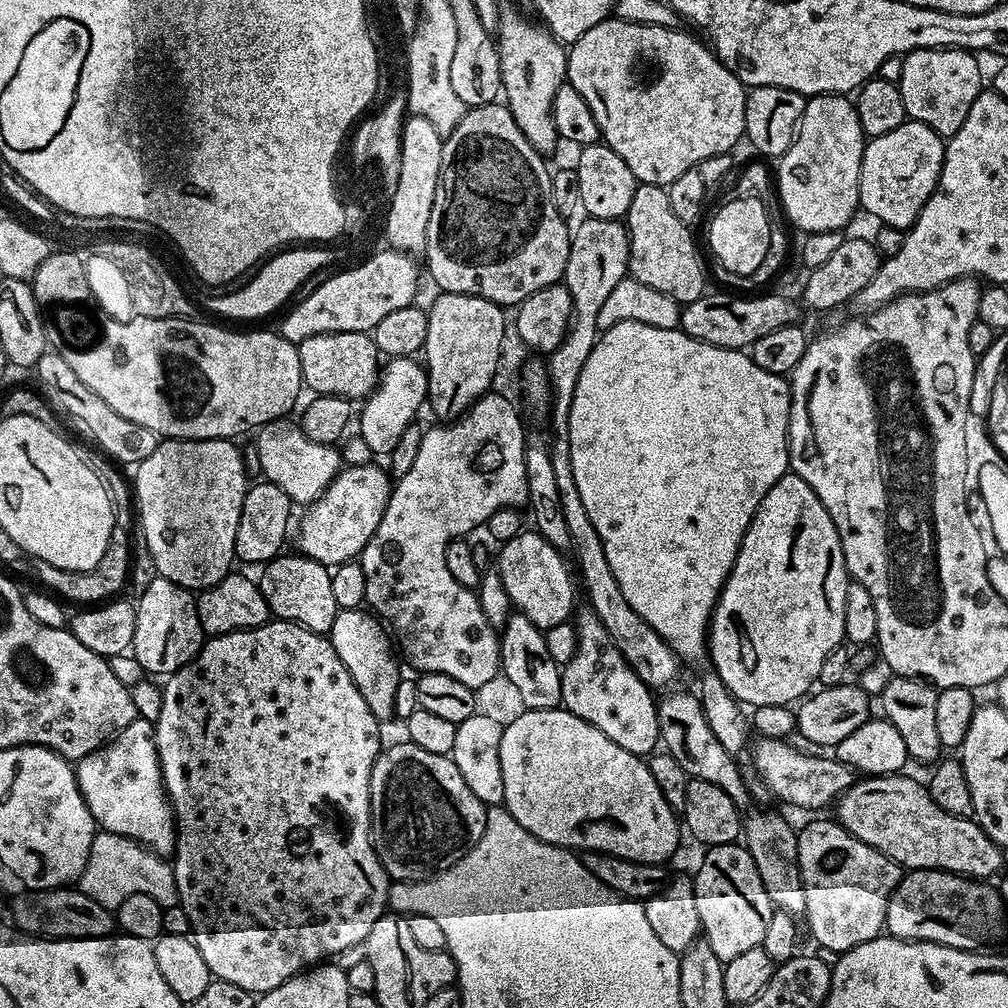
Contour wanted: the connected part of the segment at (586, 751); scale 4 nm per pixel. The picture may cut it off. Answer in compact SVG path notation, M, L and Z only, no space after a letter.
M563 706L546 710L530 708L524 711L520 718L515 718L514 722L504 726L500 757L502 758L502 786L504 787L503 807L507 808L509 814L515 818L518 826L522 826L530 834L534 834L534 838L552 844L556 848L575 850L580 854L605 852L611 856L633 860L639 864L663 865L664 860L670 859L675 854L676 847L680 844L680 832L682 836L682 824L676 811L668 805L666 798L662 798L662 790L658 790L658 782L654 782L654 774L650 774L647 763L641 757L618 746L618 743L612 742L602 730L598 730L590 722L576 717L567 708Z

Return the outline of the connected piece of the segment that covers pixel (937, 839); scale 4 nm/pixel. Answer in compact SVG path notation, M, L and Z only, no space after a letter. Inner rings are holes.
M903 774L857 779L836 801L834 811L835 819L851 836L886 854L904 870L939 868L987 881L1004 864L1005 849L990 842L975 819L942 810L925 785Z

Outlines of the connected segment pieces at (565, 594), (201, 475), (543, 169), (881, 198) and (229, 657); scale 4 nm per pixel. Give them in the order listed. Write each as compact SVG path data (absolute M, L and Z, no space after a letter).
M535 530L522 531L514 538L503 541L499 548L498 571L513 609L519 615L530 618L530 622L542 630L569 623L578 608L578 580L573 569L571 572L564 561L565 553Z
M164 438L154 454L134 468L138 528L140 524L157 573L189 590L214 586L234 568L238 518L250 479L241 449L232 444L231 439Z
M504 102L468 108L458 126L444 136L440 187L434 194L422 253L423 259L428 259L428 272L441 293L481 296L501 306L520 305L534 290L563 281L572 237L570 228L564 225L567 224L565 217L560 216L554 206L550 194L552 172L544 160L545 157L526 142Z
M905 119L902 126L890 130L890 134L871 137L865 143L860 163L860 208L868 211L881 225L907 230L918 218L922 206L936 189L938 178L942 174L945 137L938 135L933 128L917 120Z
M275 618L257 628L205 639L195 660L163 681L160 713L154 727L164 791L172 805L172 817L176 819L176 851L170 863L178 904L186 910L190 935L213 977L234 982L234 986L242 986L247 992L263 994L282 986L291 976L335 958L342 950L360 948L367 941L374 922L378 922L388 908L390 877L372 848L370 826L370 774L382 751L382 724L370 714L366 698L358 694L358 686L354 686L346 666L342 666L342 658L338 658L331 639L300 624Z

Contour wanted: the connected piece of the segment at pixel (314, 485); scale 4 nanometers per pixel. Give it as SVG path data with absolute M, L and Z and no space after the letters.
M291 419L271 420L263 424L255 433L254 447L260 463L259 471L264 472L267 483L278 486L296 506L307 506L330 486L330 482L340 473L339 447L311 441Z

